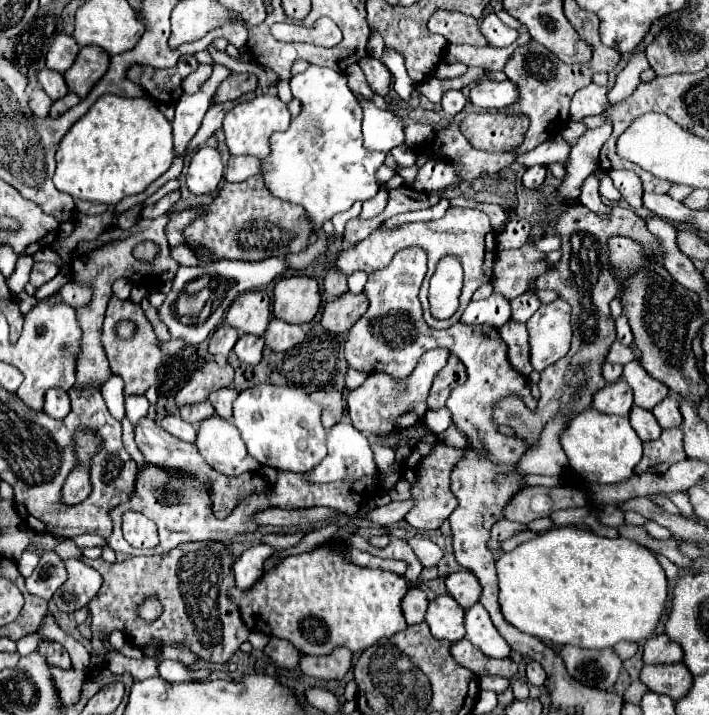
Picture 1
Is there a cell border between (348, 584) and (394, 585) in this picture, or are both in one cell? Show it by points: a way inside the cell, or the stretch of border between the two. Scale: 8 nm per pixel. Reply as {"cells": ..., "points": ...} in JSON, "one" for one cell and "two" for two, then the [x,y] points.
{"cells":"one","points":[[373,600]]}

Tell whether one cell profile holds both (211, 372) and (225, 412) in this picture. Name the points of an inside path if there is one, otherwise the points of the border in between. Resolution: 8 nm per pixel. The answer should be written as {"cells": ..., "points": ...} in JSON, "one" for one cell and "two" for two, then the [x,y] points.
{"cells":"two","points":[[208,399],[208,397],[215,390],[233,387]]}

